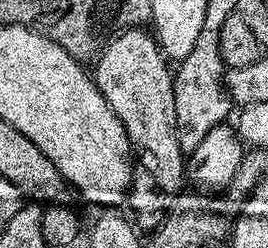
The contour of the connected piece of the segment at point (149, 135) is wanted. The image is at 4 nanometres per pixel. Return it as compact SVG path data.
M138 27L136 29L127 29L116 34L117 37L113 42L106 44L102 48L99 56L96 58L95 64L97 64L97 73L95 72L95 80L99 91L107 99L107 103L115 111L115 115L119 115L119 119L123 123L125 130L129 135L129 141L133 145L133 151L135 154L135 164L133 167L133 183L129 190L129 196L127 198L128 208L133 208L131 212L132 220L135 222L138 230L144 231L156 231L161 228L161 225L165 222L166 217L169 216L169 210L177 202L178 197L181 196L183 190L187 185L187 154L179 147L179 139L177 138L177 128L175 127L175 91L173 90L174 74L171 69L168 69L167 58L164 53L161 52L161 47L157 43L156 36L152 32L146 31L144 28Z

